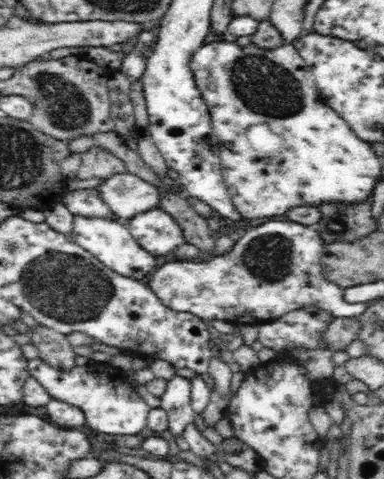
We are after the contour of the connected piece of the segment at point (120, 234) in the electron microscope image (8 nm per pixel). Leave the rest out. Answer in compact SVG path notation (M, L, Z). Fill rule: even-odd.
M75 215L73 228L70 233L72 239L81 247L86 249L92 256L96 257L102 264L114 270L114 272L134 278L134 280L143 280L156 268L156 258L144 249L140 248L124 221L116 219L106 219L104 217L84 217Z

